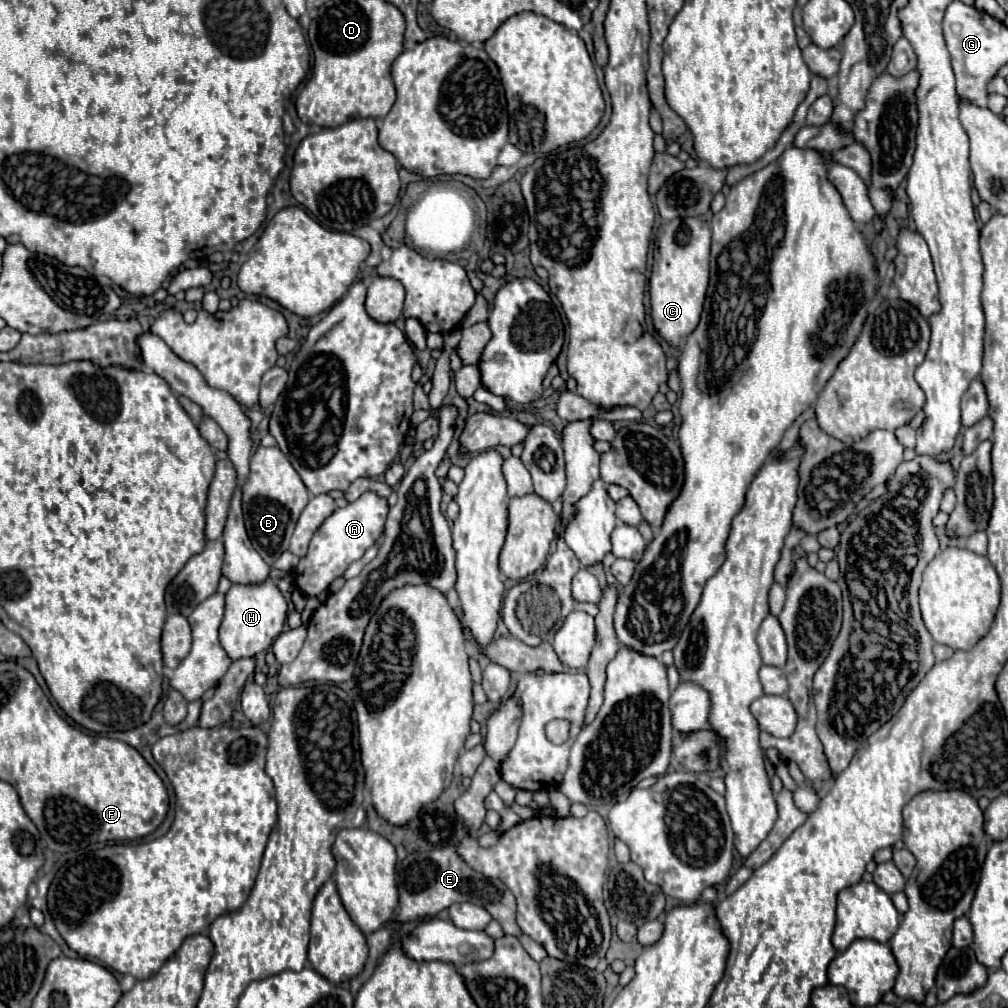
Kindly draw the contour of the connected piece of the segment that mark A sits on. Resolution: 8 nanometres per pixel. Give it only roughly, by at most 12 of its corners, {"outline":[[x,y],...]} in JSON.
{"outline":[[388,499],[336,509],[292,571],[320,597],[384,531]]}

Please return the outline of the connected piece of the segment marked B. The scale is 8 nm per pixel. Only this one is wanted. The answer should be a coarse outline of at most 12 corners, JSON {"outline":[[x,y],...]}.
{"outline":[[258,447],[242,509],[268,565],[288,551],[308,489],[278,447]]}

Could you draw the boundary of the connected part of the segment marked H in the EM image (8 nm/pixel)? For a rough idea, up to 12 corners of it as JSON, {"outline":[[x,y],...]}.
{"outline":[[270,579],[232,585],[220,643],[236,661],[266,651],[286,621]]}

